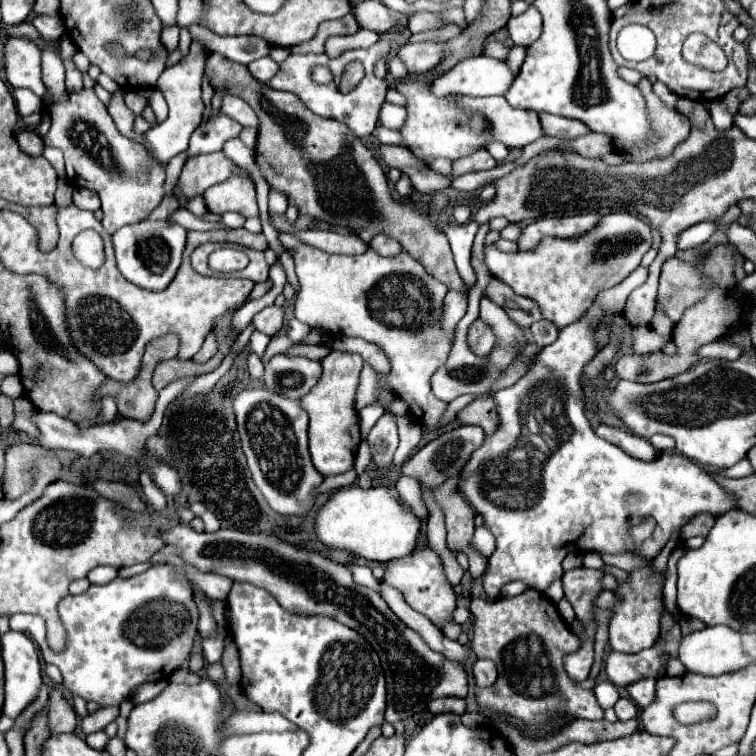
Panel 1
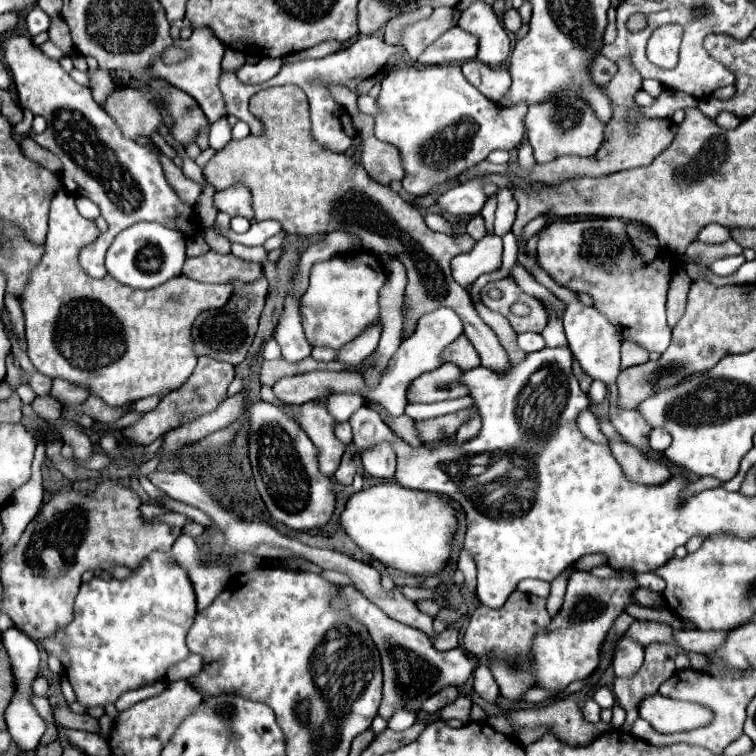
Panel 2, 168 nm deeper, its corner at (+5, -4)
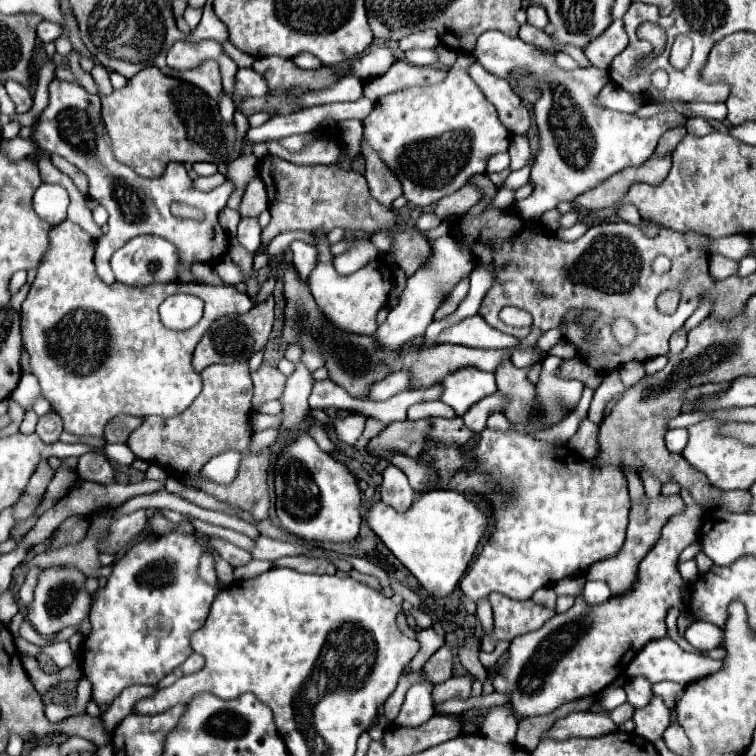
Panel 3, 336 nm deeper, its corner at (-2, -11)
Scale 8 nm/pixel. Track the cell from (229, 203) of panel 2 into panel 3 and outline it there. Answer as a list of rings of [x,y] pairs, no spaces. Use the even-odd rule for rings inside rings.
[[[260,177],[252,179],[244,191],[240,215],[242,217],[258,217],[264,209],[268,209],[268,197],[264,189],[264,181]]]

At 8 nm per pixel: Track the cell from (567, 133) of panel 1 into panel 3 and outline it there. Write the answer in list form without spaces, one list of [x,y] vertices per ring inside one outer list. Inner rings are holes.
[[[486,31],[484,35],[480,35],[478,43],[476,43],[476,61],[490,71],[492,75],[500,77],[500,79],[512,79],[512,73],[518,69],[524,69],[526,73],[520,75],[514,85],[522,79],[522,77],[534,77],[538,81],[538,87],[542,89],[542,99],[536,105],[536,113],[534,113],[534,121],[538,127],[538,135],[540,135],[540,151],[536,157],[536,163],[532,167],[532,183],[534,183],[534,193],[522,201],[516,203],[518,213],[522,215],[522,219],[528,221],[538,221],[542,217],[542,213],[556,209],[558,203],[568,201],[572,203],[578,195],[594,189],[596,185],[604,183],[610,175],[622,171],[624,167],[638,167],[642,165],[648,157],[654,155],[656,143],[660,139],[660,135],[676,125],[684,125],[686,117],[680,113],[660,113],[654,115],[650,119],[640,119],[636,115],[630,113],[620,113],[620,111],[612,111],[612,109],[604,109],[594,105],[596,95],[600,93],[600,89],[610,81],[608,79],[608,71],[598,69],[598,67],[586,67],[586,69],[576,69],[576,71],[564,71],[560,67],[556,67],[554,61],[554,53],[552,51],[544,51],[536,45],[524,43],[518,37],[508,37],[500,31]]]

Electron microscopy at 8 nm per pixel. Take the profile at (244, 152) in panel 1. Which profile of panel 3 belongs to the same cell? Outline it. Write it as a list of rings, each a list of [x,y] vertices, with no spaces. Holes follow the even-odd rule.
[[[222,91],[220,93],[220,115],[224,117],[224,121],[228,121],[228,123],[232,123],[234,121],[234,101],[232,101],[232,97],[228,97],[228,93],[226,91]]]

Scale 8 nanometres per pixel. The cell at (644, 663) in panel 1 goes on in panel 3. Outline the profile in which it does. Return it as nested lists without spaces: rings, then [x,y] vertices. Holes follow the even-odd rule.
[[[652,697],[652,703],[640,711],[634,711],[634,723],[636,723],[636,735],[640,735],[646,741],[658,741],[662,739],[666,727],[670,725],[668,707],[664,707],[660,697]]]

